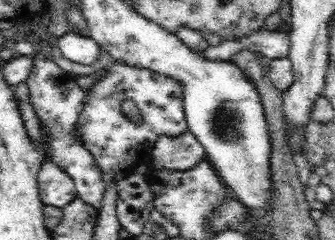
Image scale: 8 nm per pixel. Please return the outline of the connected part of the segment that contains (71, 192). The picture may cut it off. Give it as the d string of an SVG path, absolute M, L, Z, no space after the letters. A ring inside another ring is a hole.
M46 160L37 175L39 196L44 206L63 208L76 199L74 180L54 160Z

